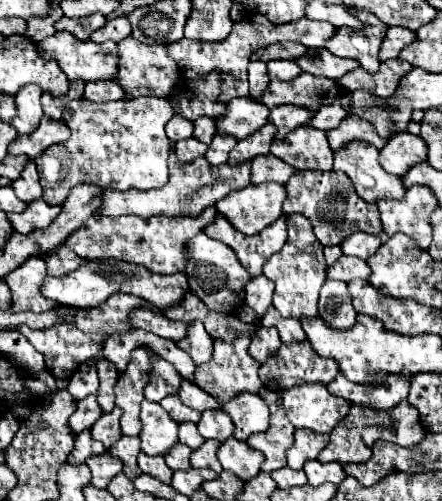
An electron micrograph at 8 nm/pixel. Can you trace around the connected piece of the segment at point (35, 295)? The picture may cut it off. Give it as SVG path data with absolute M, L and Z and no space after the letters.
M43 257L27 259L21 267L5 275L5 283L13 295L13 311L45 313L57 307L57 303L41 295L41 287L47 279L47 267Z

